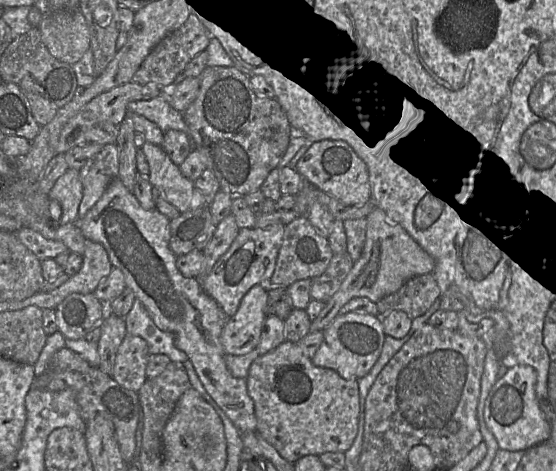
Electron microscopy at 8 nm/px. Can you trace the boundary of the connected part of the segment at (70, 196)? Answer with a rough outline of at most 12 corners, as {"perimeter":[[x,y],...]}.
{"perimeter":[[68,168],[48,193],[59,223],[75,224],[82,199],[79,170]]}

